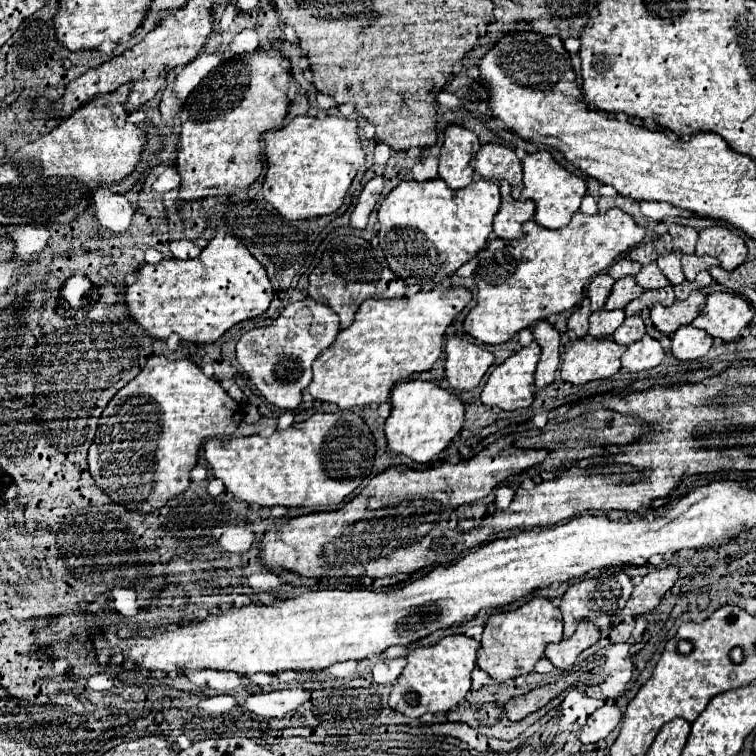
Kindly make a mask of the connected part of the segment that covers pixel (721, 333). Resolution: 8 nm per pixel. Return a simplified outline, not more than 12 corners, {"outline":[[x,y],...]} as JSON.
{"outline":[[729,292],[707,296],[691,326],[733,342],[755,310]]}

